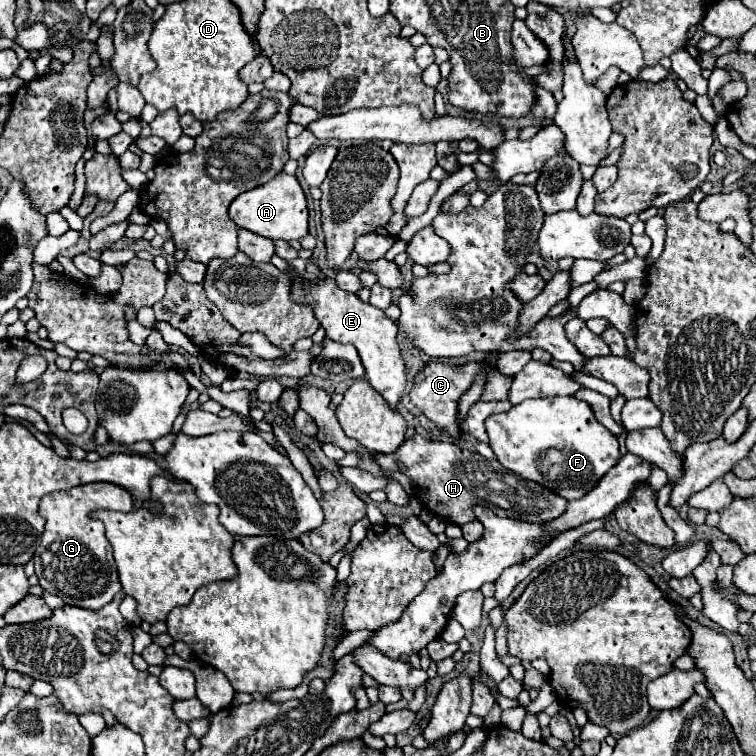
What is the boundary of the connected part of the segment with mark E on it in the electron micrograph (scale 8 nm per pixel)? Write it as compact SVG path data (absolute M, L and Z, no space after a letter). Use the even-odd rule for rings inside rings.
M327 277L325 283L311 287L311 291L303 291L297 283L293 283L293 299L305 301L313 307L313 313L317 315L321 327L327 331L327 337L331 341L351 343L357 347L369 383L385 397L389 407L397 409L397 403L401 401L407 387L407 365L397 343L397 323L385 317L381 309L363 303L355 293L345 293L343 289L337 289L337 285L333 285L333 277Z

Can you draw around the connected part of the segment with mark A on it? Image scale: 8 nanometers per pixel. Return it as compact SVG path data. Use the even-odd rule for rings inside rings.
M279 173L277 177L273 177L271 181L267 181L261 187L255 187L253 191L245 191L241 193L229 207L229 215L231 219L241 227L241 229L249 229L261 237L267 239L283 239L283 241L291 241L291 239L303 239L309 231L307 231L307 199L305 193L299 185L299 181L295 179L295 175L287 175L287 173Z

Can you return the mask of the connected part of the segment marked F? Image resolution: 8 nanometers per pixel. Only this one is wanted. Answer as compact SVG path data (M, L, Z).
M543 397L543 399L529 399L521 405L513 405L507 413L491 415L489 421L485 421L487 435L489 435L489 447L495 451L497 461L521 475L527 481L539 483L559 497L567 501L581 499L585 493L589 493L599 479L617 465L621 459L619 453L619 441L609 433L593 415L593 409L587 405L587 401L581 401L577 397Z

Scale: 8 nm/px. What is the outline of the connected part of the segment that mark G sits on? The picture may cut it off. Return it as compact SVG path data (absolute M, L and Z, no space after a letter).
M87 483L67 491L49 493L39 503L39 513L45 519L45 533L33 557L39 585L47 593L63 597L67 605L83 609L101 609L121 593L113 547L109 547L109 541L105 539L101 521L91 517L97 509L131 511L133 495L115 483Z

